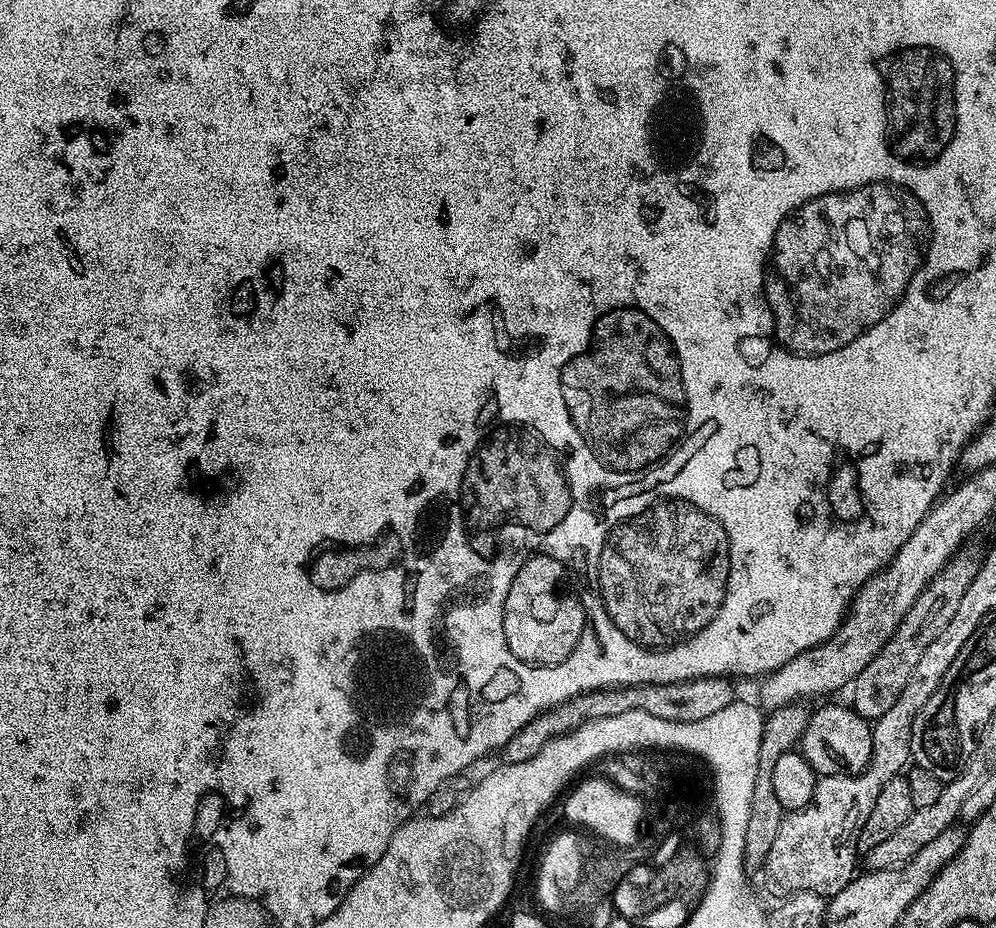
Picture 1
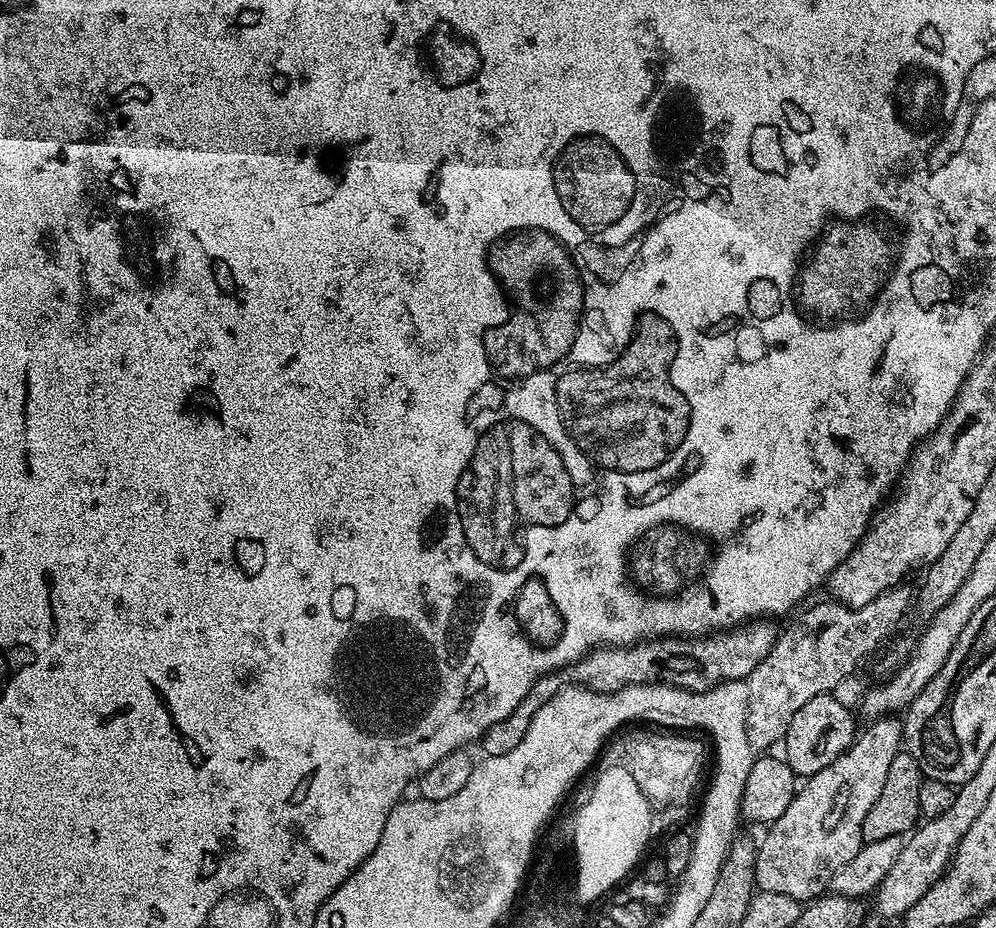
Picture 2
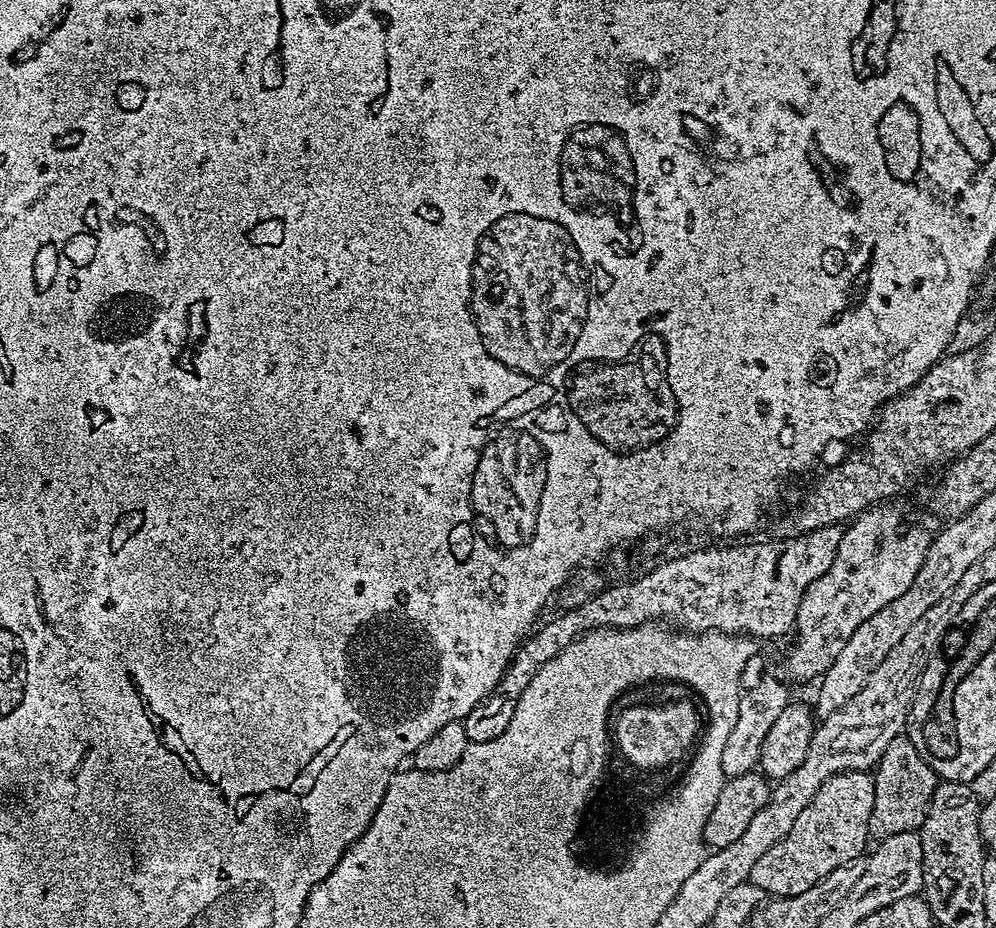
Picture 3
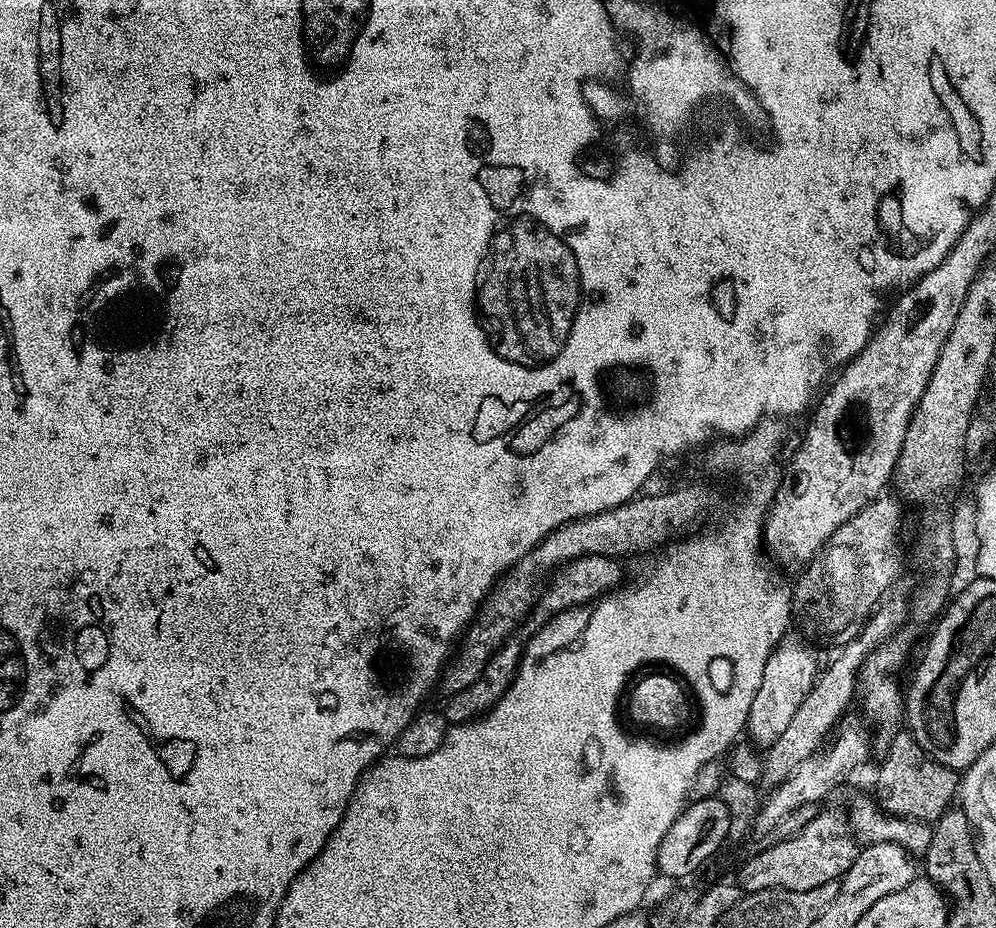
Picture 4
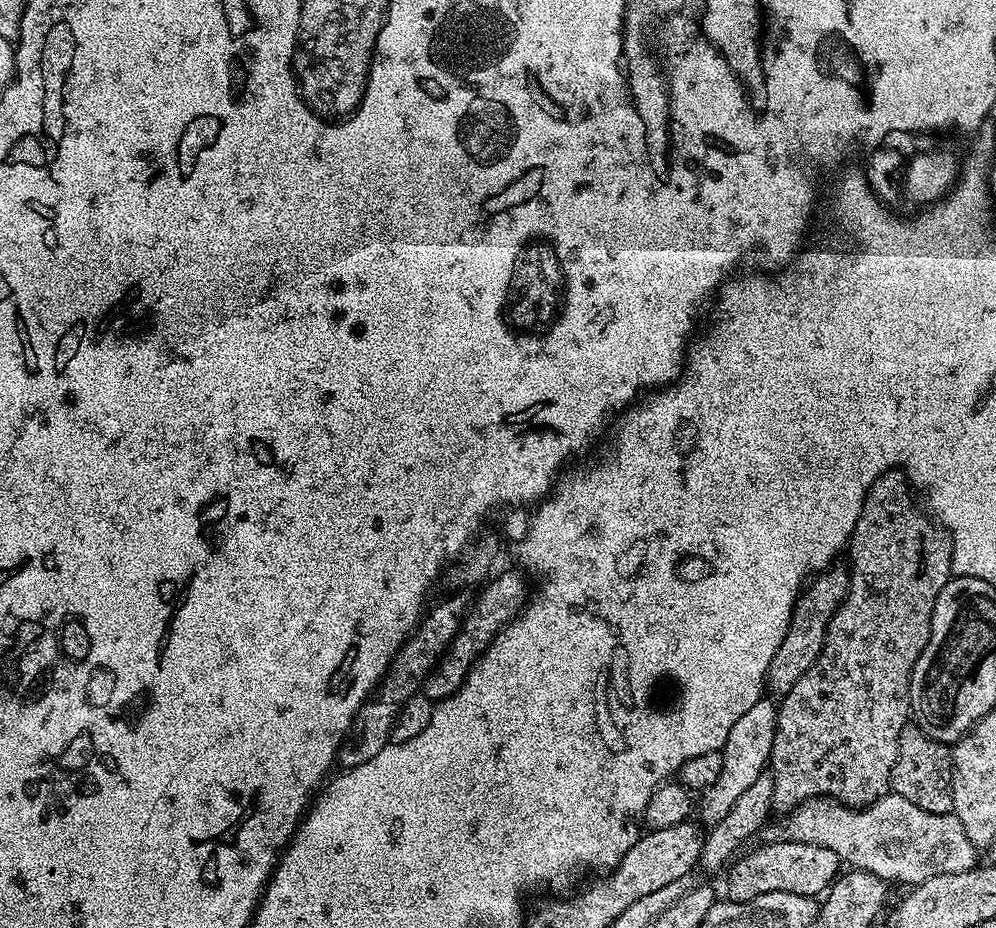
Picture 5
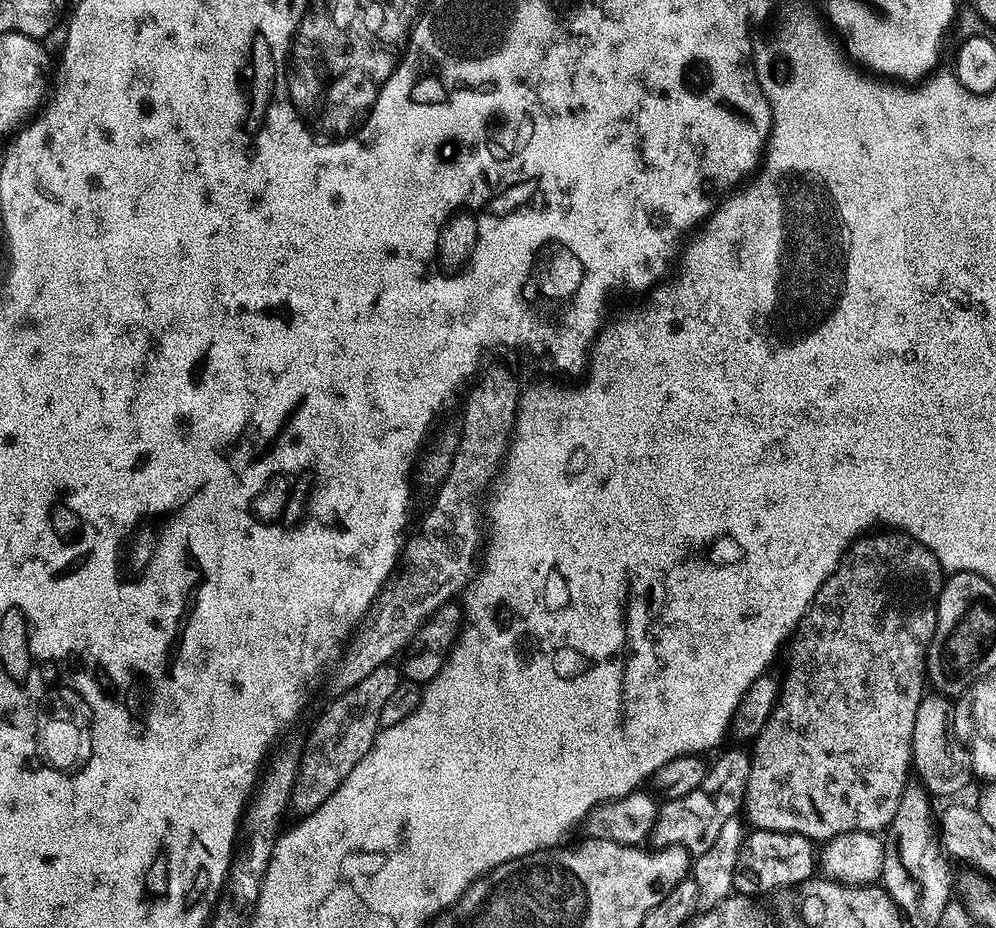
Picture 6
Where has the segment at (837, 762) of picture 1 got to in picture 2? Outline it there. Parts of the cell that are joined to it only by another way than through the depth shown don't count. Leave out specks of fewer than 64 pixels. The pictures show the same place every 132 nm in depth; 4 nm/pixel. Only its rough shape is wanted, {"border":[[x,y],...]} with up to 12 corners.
{"border":[[836,694],[810,698],[786,730],[797,778],[826,770],[858,735]]}

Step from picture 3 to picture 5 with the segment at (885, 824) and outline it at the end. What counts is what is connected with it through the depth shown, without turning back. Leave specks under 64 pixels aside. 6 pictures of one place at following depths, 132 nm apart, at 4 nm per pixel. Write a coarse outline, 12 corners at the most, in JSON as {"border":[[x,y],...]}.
{"border":[[919,723],[900,735],[891,791],[952,812],[952,754]]}

